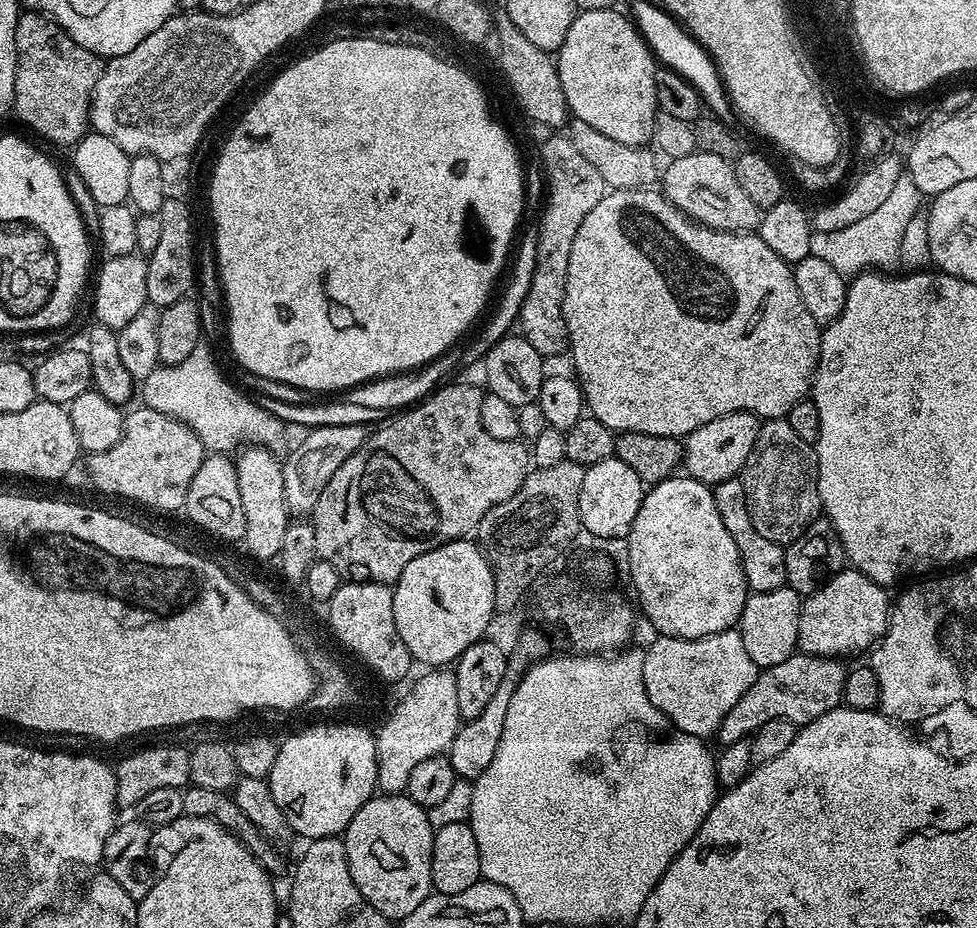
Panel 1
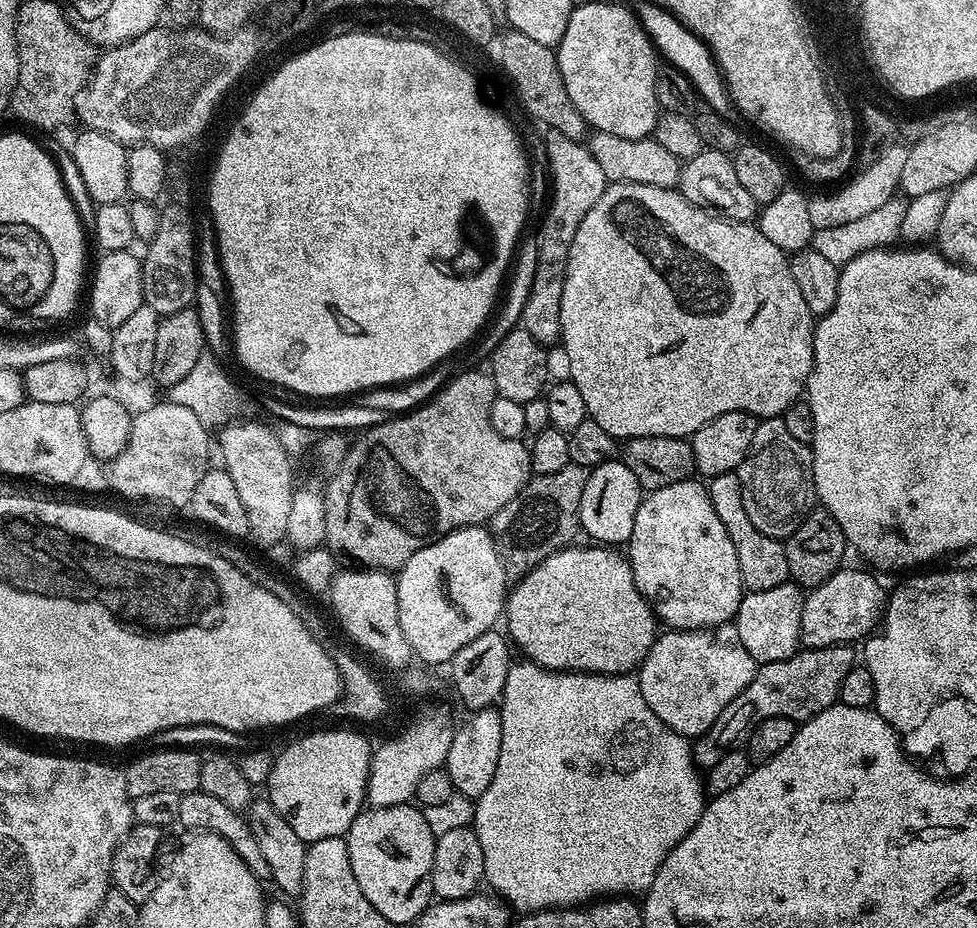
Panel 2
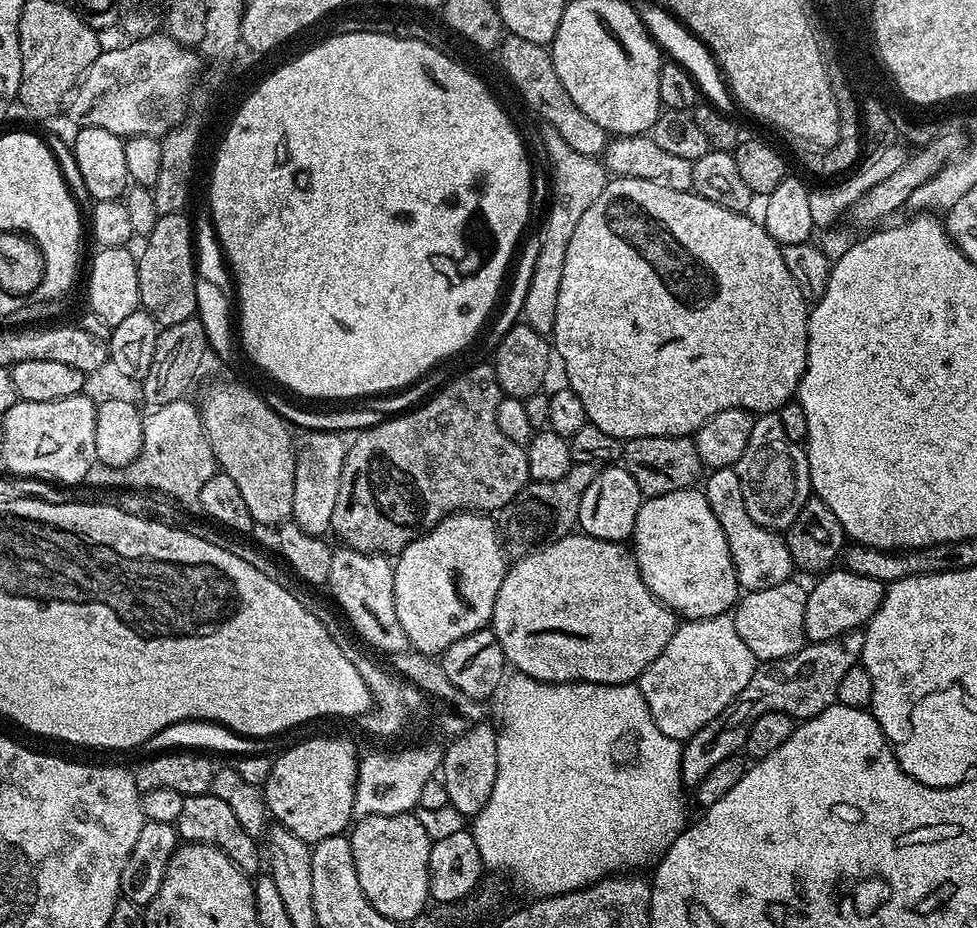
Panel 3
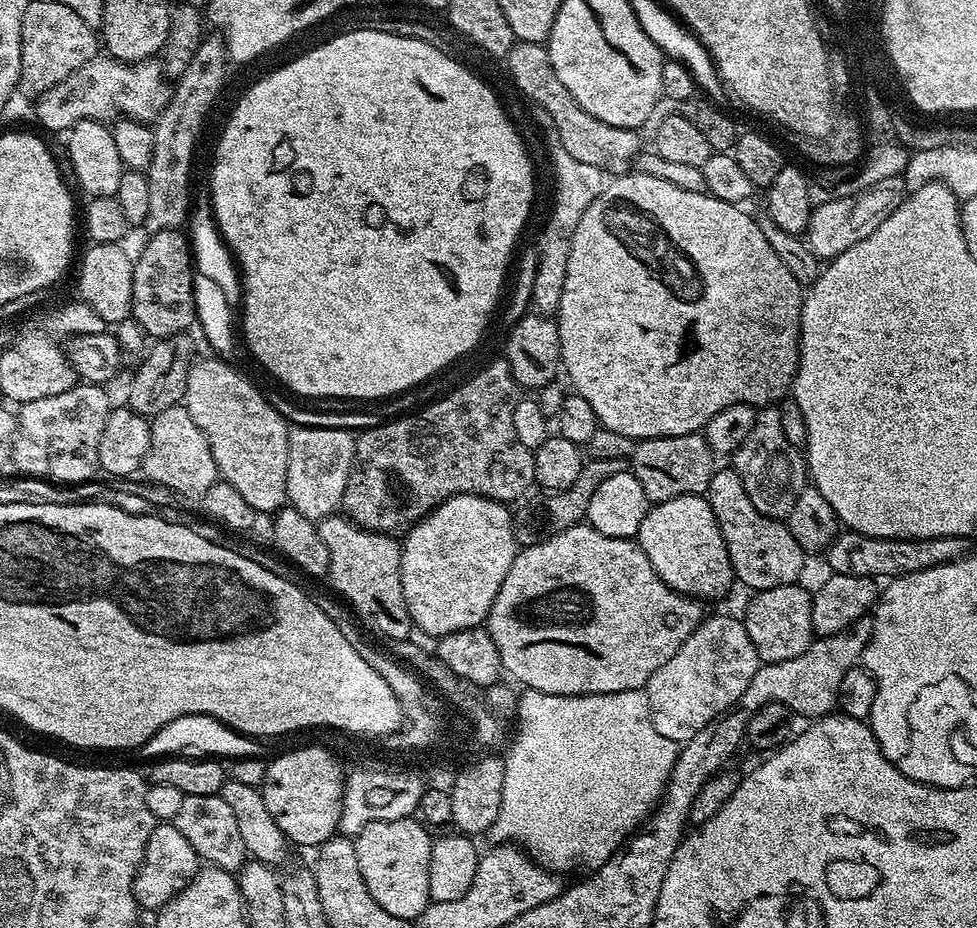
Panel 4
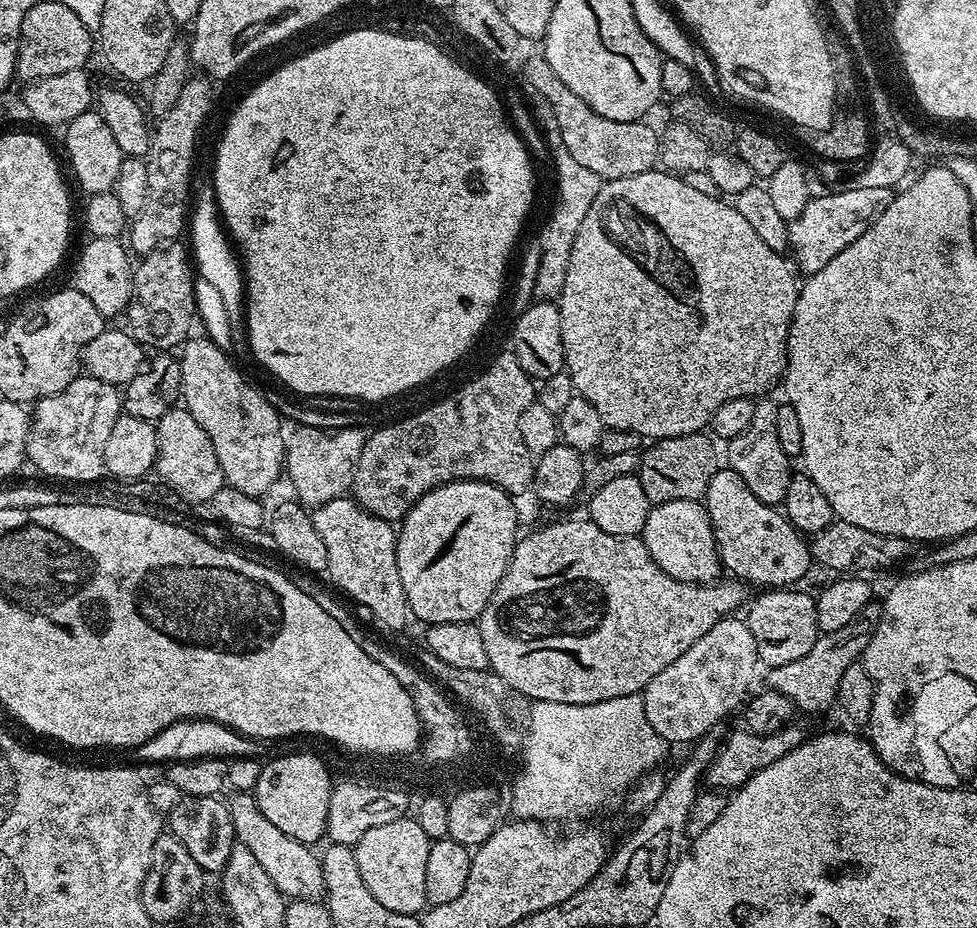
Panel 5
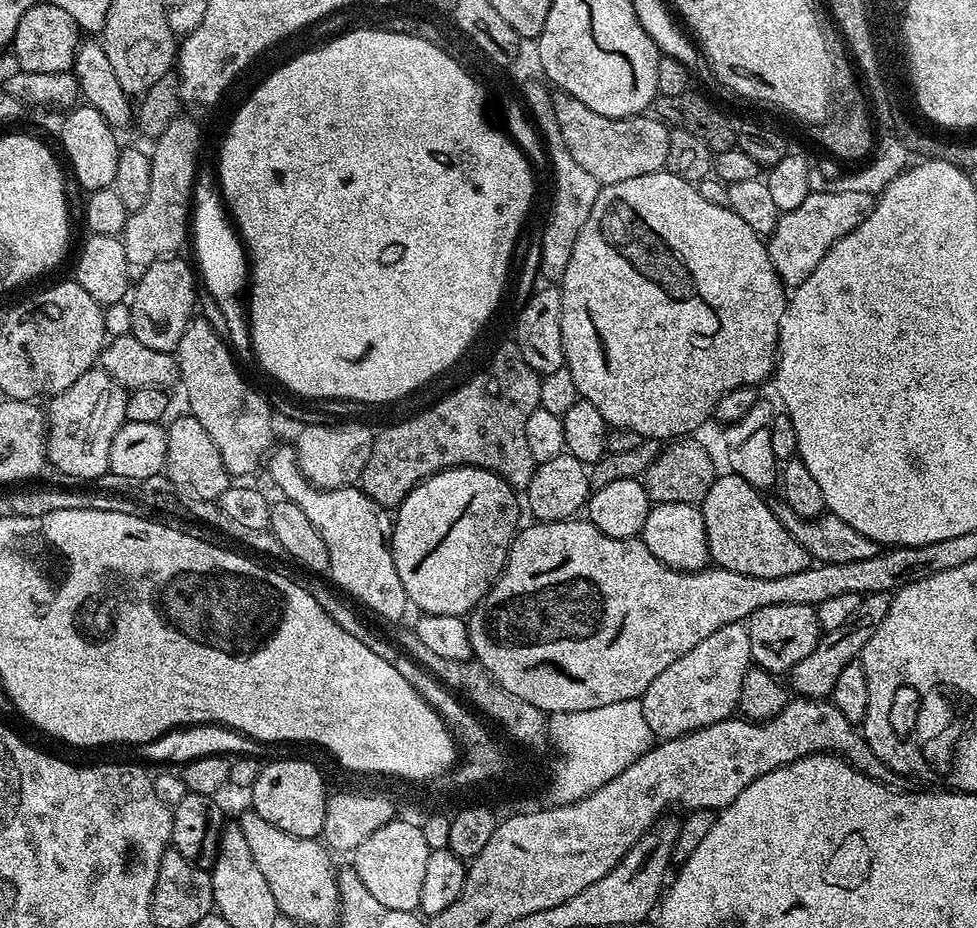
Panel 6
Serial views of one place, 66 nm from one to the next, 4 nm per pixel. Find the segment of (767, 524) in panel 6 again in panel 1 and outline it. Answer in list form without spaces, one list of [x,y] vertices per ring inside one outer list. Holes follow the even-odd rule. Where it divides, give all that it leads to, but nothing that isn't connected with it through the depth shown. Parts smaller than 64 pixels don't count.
[[[733,478],[715,485],[712,488],[712,497],[714,506],[718,506],[718,518],[722,518],[726,531],[730,533],[730,538],[734,538],[734,546],[738,546],[749,593],[785,587],[788,582],[784,557],[785,545],[770,542],[770,538],[762,538],[762,534],[754,530],[754,522],[750,522],[750,510],[746,510],[746,490],[743,479]]]

